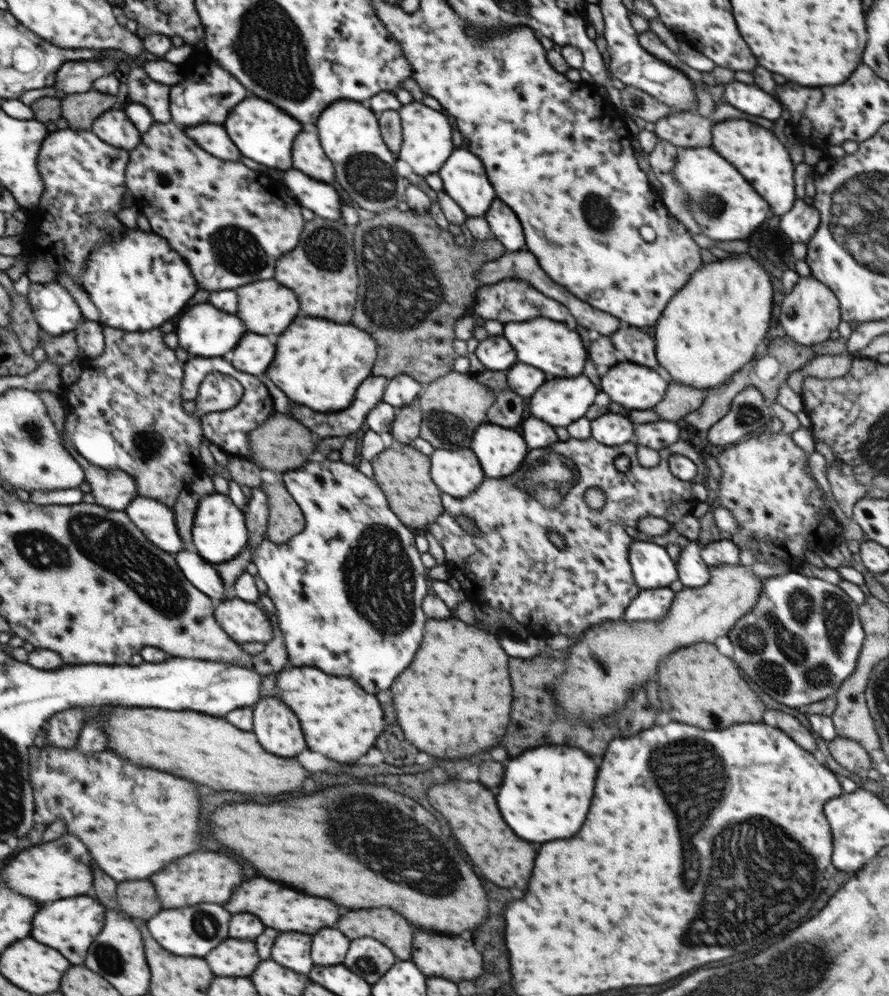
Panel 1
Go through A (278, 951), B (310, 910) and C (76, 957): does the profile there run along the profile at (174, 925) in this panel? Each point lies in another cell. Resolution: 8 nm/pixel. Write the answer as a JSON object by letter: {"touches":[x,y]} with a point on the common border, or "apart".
{"A":"apart","B":{"touches":[227,909]},"C":"apart"}

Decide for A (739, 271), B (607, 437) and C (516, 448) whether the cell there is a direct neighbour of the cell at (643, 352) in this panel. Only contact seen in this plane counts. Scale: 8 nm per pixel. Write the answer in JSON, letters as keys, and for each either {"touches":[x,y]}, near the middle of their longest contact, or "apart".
{"A":{"touches":[655,353]},"B":"apart","C":"apart"}

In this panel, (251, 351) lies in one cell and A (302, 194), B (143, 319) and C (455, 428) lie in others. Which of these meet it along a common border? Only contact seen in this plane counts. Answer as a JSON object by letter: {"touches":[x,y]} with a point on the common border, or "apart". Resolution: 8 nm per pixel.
{"A":"apart","B":"apart","C":"apart"}

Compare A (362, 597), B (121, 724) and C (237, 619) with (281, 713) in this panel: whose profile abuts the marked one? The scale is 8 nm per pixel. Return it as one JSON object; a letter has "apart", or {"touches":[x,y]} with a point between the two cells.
{"A":"apart","B":{"touches":[269,751]},"C":"apart"}

